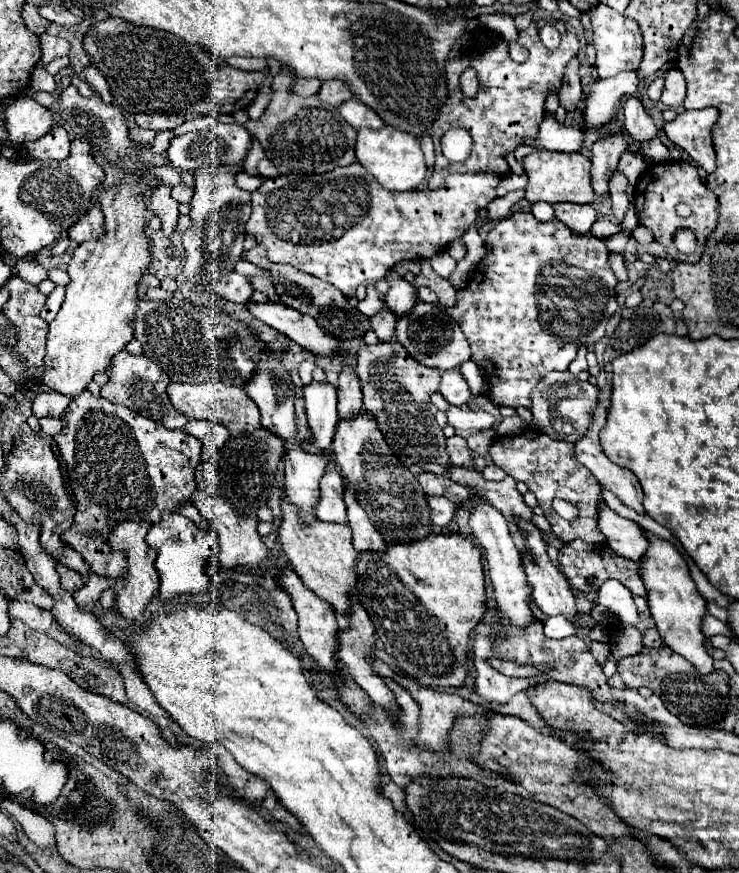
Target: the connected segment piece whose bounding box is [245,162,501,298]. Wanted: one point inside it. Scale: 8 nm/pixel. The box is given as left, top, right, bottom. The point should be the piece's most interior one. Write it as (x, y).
(348, 230)

